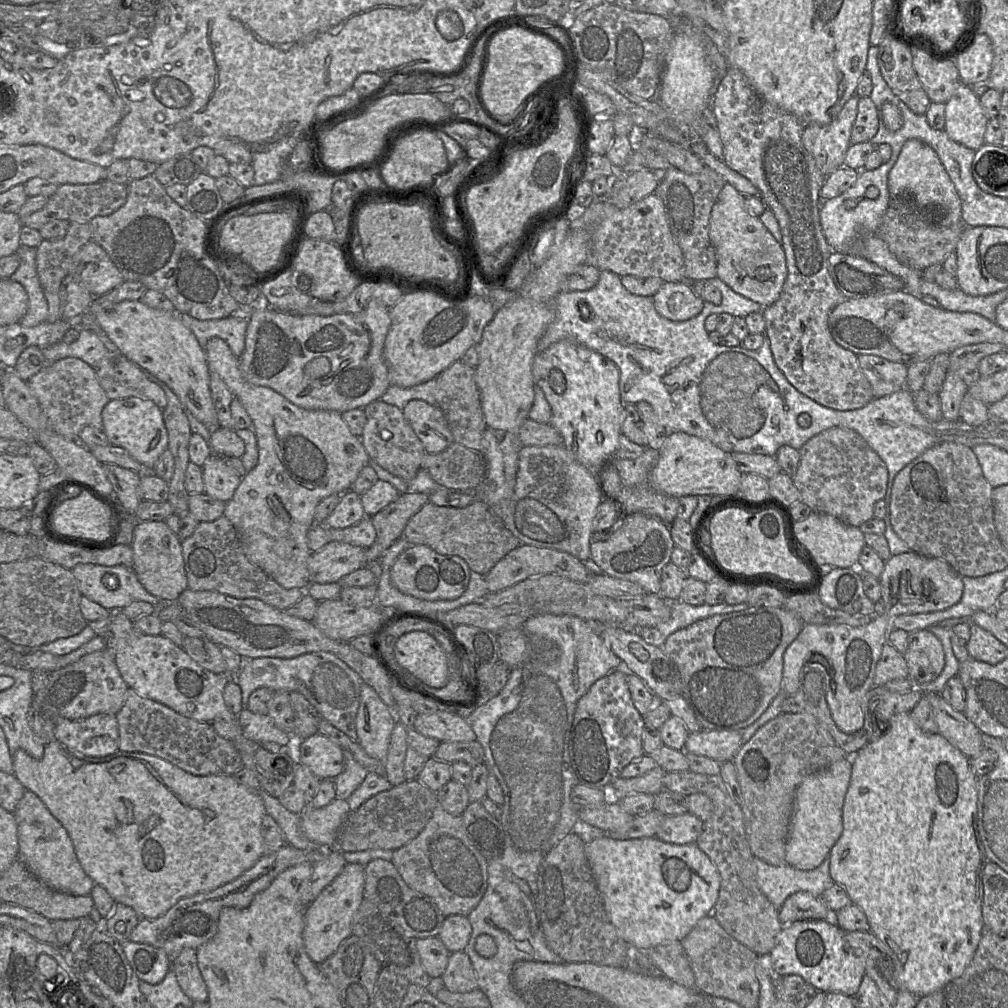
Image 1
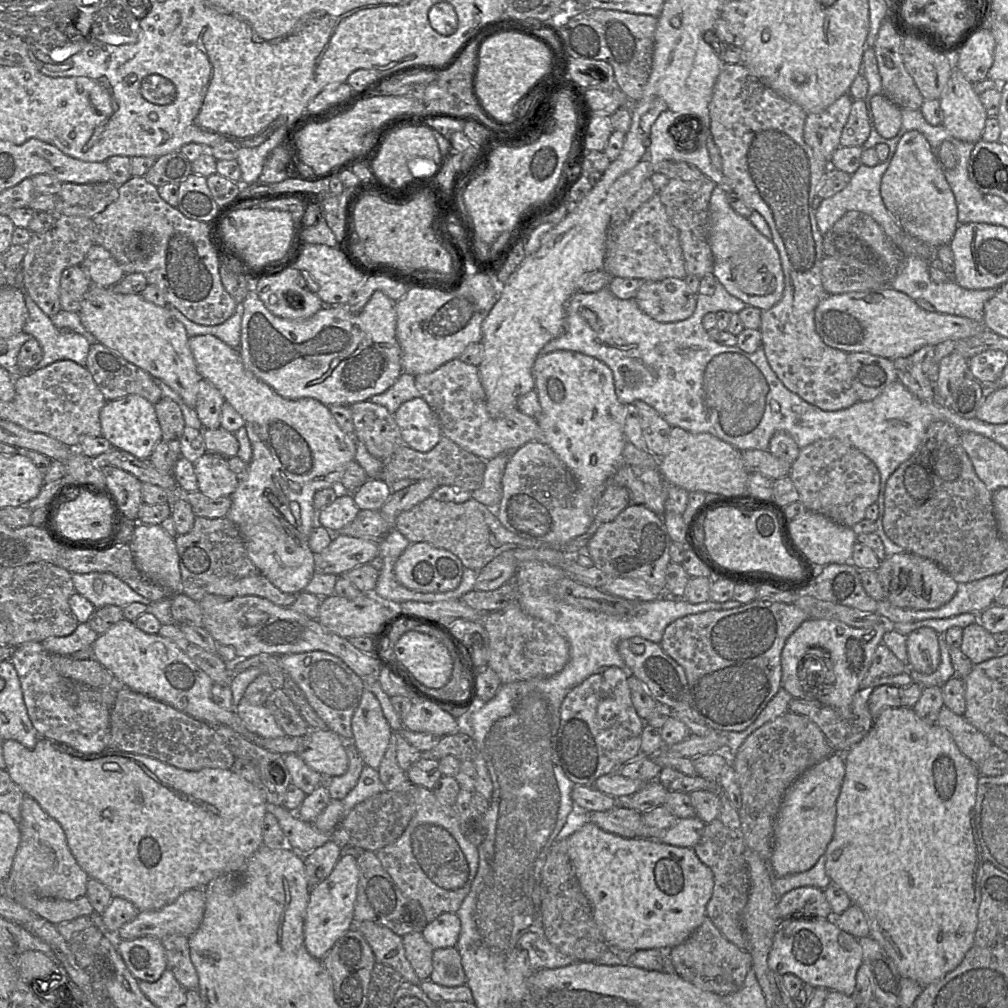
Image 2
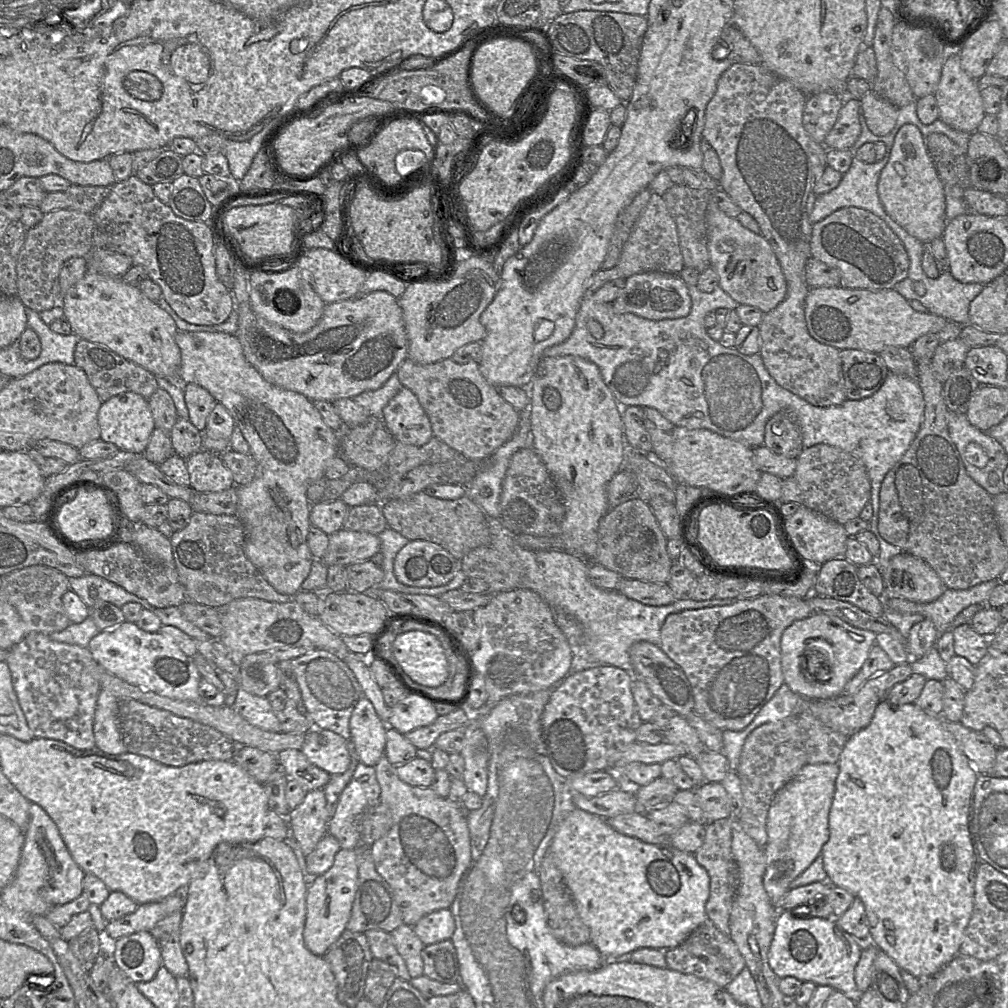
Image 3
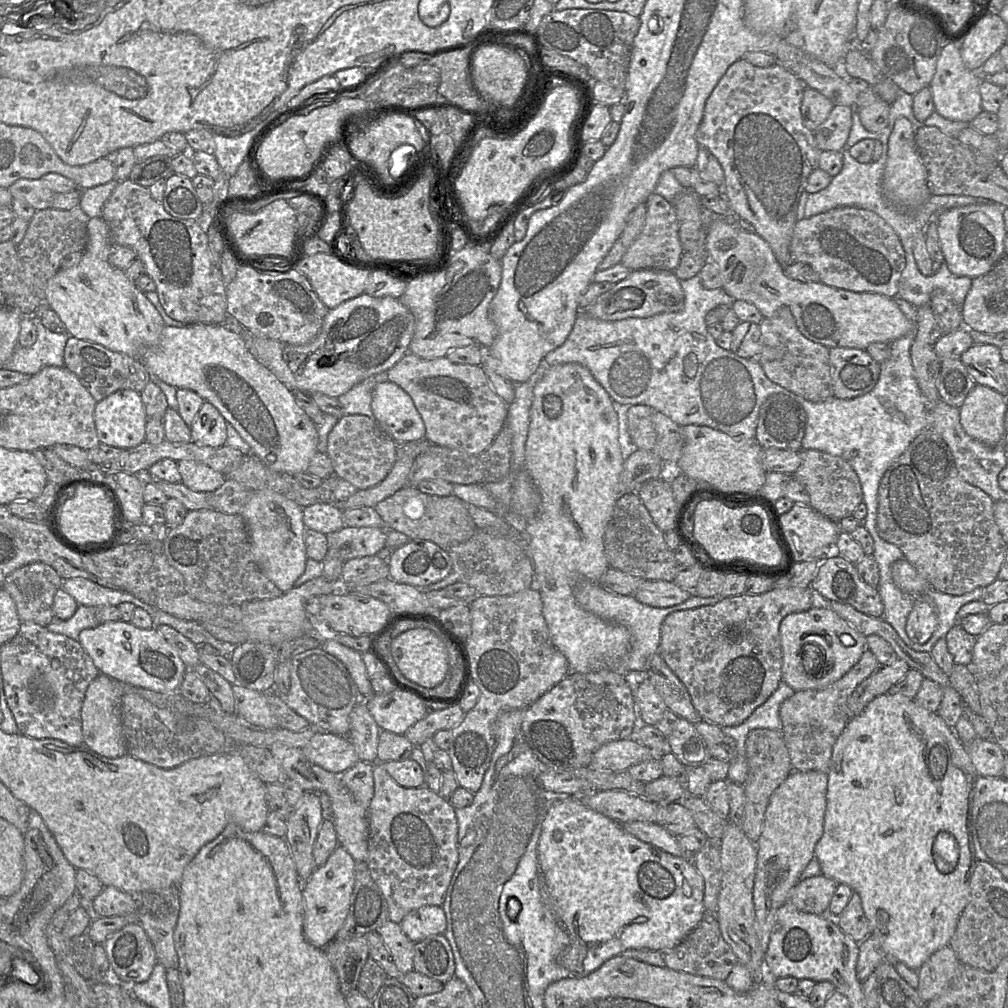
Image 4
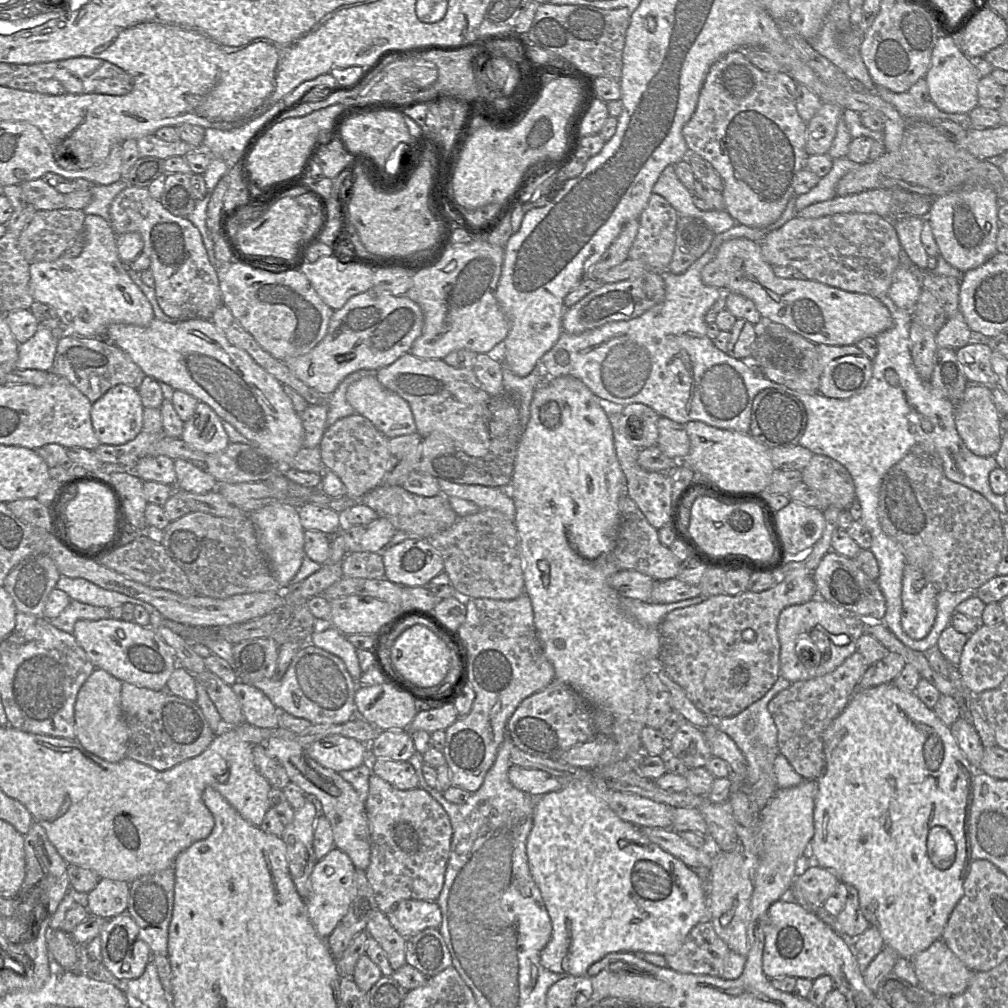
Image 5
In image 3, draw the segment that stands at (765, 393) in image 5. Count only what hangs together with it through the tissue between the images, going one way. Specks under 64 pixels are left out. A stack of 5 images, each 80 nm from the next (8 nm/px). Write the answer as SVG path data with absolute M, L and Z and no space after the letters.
M780 410L765 425L763 445L772 452L797 459L802 450L801 428L793 410Z

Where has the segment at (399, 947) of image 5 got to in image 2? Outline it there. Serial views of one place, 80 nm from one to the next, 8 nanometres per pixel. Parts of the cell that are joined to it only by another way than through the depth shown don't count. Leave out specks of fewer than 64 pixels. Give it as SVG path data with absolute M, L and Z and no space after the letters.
M413 932L402 936L405 956L415 973L423 980L430 980L433 969L432 955L434 948L425 940L421 933Z

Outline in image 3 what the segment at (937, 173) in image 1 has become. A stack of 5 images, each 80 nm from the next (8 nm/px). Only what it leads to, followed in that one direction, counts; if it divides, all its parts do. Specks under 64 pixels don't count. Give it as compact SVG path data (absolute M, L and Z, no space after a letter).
M904 124L898 130L889 160L880 172L877 191L886 213L922 244L942 238L948 222L944 185L928 153L925 138L915 125Z

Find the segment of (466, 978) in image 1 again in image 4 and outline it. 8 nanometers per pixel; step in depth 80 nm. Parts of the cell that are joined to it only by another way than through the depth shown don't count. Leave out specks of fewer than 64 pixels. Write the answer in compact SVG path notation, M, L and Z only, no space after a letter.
M443 934L428 936L414 944L413 967L443 984L455 977L453 952Z

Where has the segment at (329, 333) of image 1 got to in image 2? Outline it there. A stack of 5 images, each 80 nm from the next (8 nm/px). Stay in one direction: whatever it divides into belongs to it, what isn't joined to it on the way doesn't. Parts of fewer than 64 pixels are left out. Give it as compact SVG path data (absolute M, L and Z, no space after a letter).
M252 288L241 302L242 322L241 341L239 352L245 367L257 378L269 385L280 396L297 400L301 398L314 398L324 405L350 406L356 402L369 400L372 396L381 394L390 388L403 372L401 365L401 348L396 337L396 302L391 300L381 291L375 291L360 312L352 312L349 308L341 305L323 306L317 313L307 319L284 319L271 313L259 299L256 291Z

